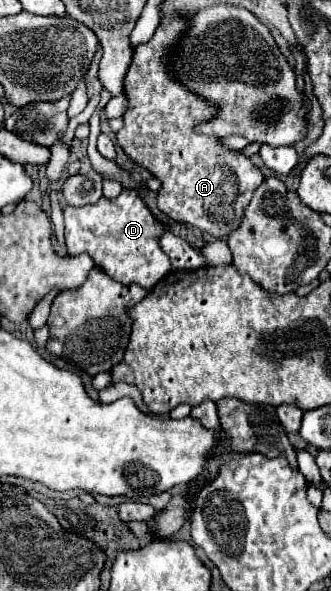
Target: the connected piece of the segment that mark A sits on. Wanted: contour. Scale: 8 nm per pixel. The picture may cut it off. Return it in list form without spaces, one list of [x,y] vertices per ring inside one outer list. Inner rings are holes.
[[[168,16],[152,40],[134,50],[132,64],[124,78],[124,96],[128,98],[128,110],[124,114],[126,126],[116,134],[116,140],[128,158],[150,170],[162,182],[158,208],[170,220],[196,226],[222,240],[240,226],[244,206],[248,206],[256,186],[264,182],[264,176],[246,156],[238,154],[238,150],[222,148],[218,146],[218,138],[194,132],[194,126],[210,120],[216,110],[210,102],[168,76],[164,60],[184,28],[184,16]]]

